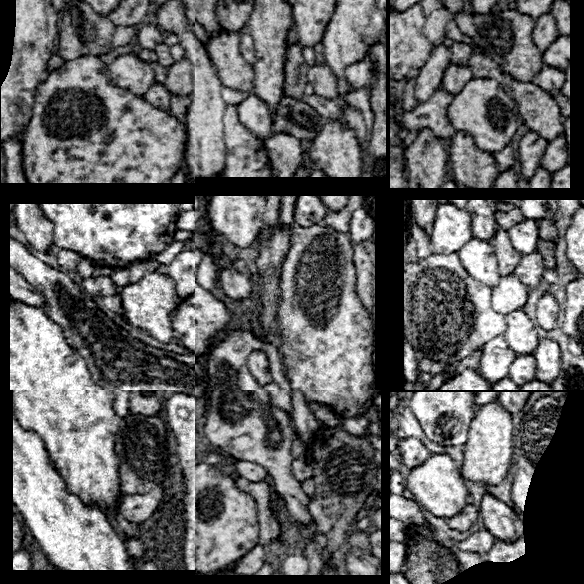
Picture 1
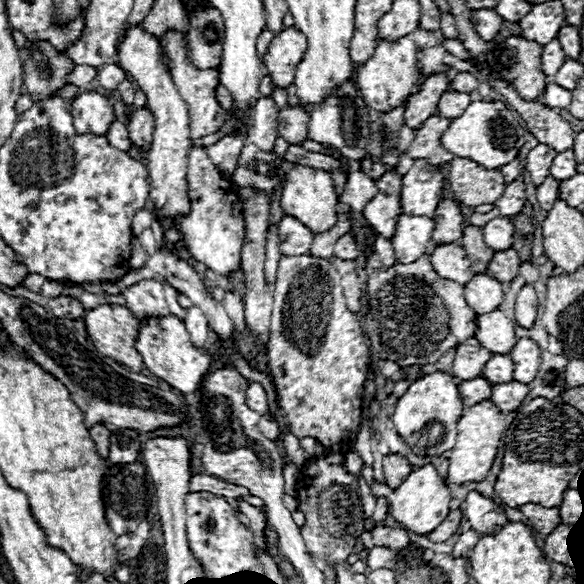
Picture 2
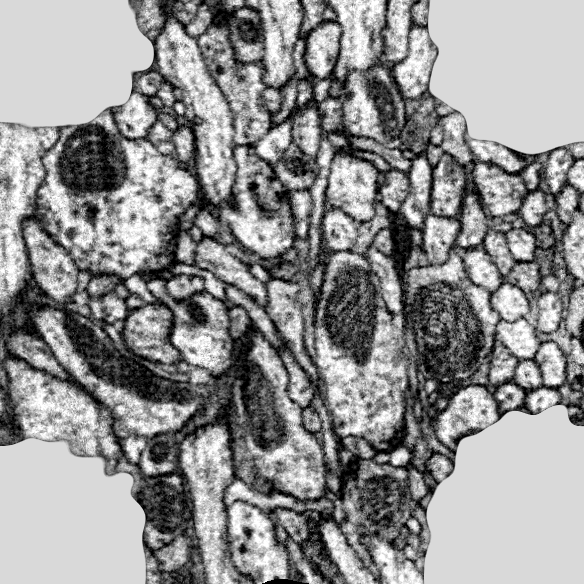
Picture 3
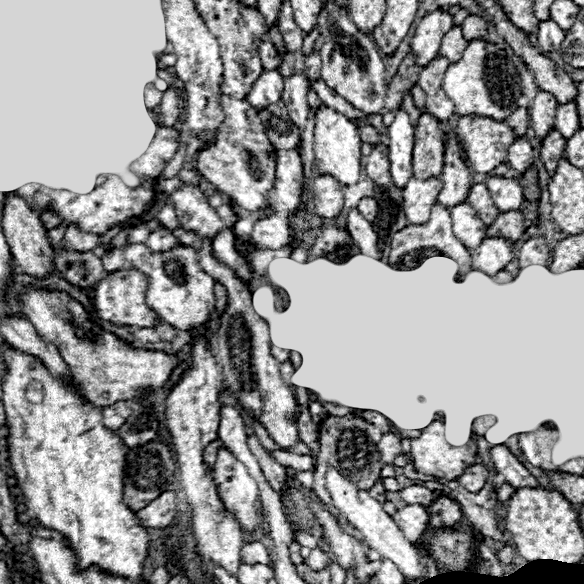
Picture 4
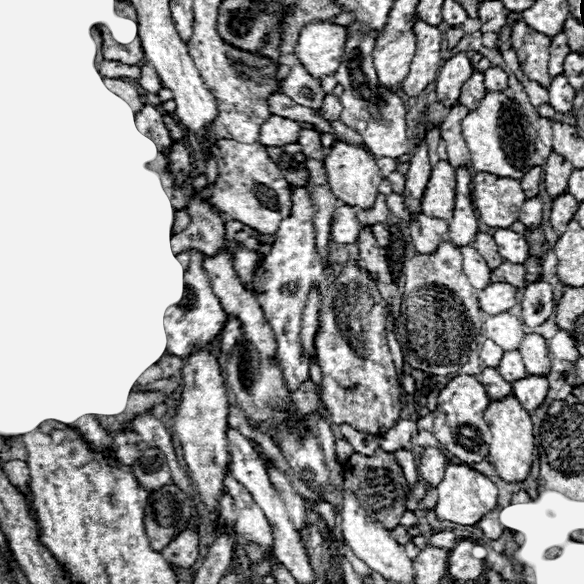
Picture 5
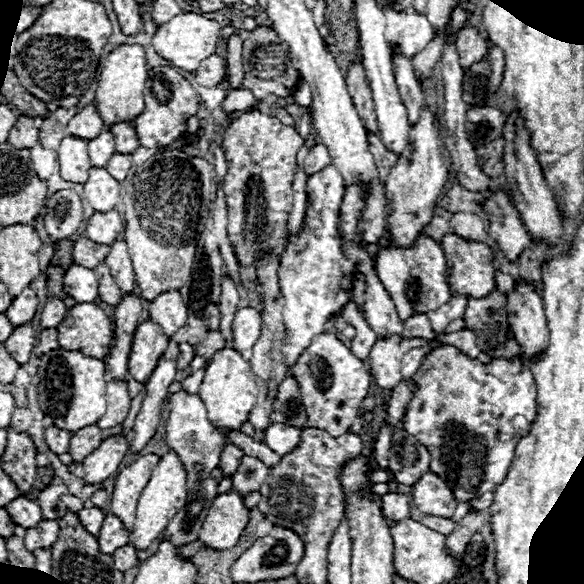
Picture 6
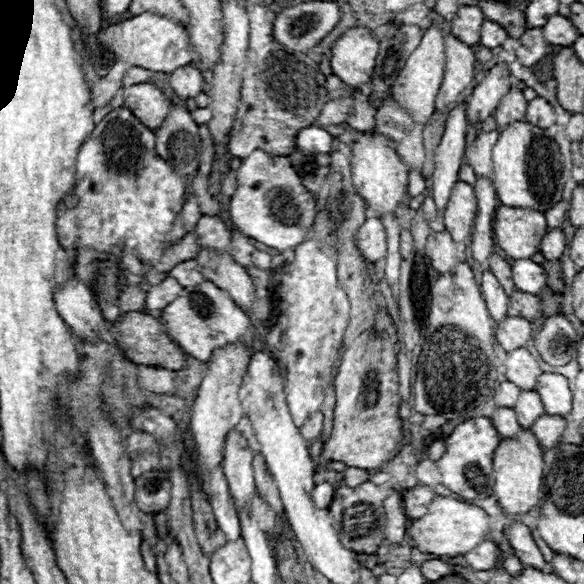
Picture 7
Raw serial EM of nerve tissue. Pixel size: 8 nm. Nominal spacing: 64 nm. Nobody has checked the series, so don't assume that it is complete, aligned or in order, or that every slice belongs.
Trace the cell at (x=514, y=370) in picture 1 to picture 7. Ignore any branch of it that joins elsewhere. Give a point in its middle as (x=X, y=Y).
(x=529, y=406)

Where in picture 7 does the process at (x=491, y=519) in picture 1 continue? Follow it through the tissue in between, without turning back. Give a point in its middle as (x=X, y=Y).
(x=521, y=540)

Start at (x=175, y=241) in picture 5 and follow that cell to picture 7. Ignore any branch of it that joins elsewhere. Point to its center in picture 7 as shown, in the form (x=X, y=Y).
(x=211, y=232)

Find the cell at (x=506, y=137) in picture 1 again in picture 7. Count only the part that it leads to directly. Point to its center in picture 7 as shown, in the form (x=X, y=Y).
(x=525, y=168)

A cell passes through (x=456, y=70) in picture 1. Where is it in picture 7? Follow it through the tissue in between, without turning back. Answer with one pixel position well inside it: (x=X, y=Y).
(x=511, y=108)

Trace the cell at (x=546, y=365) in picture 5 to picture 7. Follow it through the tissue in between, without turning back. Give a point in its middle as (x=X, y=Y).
(x=555, y=391)

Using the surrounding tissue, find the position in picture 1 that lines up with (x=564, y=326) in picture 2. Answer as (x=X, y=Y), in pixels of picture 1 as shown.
(x=581, y=325)

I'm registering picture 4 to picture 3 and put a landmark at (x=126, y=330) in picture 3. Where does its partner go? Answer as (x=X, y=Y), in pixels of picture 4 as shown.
(x=104, y=296)

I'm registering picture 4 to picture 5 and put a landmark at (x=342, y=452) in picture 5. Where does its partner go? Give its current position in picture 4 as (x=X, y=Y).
(x=316, y=415)

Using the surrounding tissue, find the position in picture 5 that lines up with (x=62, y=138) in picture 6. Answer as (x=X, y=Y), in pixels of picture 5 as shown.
(x=548, y=368)

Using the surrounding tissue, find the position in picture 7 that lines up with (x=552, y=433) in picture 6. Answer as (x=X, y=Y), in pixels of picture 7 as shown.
(x=37, y=195)

